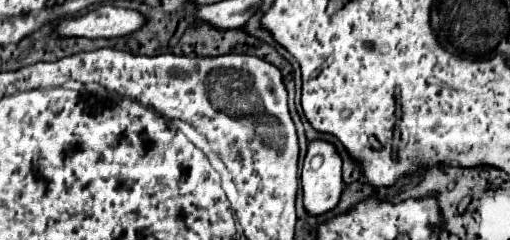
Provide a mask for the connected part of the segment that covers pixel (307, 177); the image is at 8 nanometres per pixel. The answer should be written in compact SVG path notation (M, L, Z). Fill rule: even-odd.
M311 141L301 171L303 205L307 215L325 215L341 199L341 157L327 141ZM319 159L319 161L315 161Z

